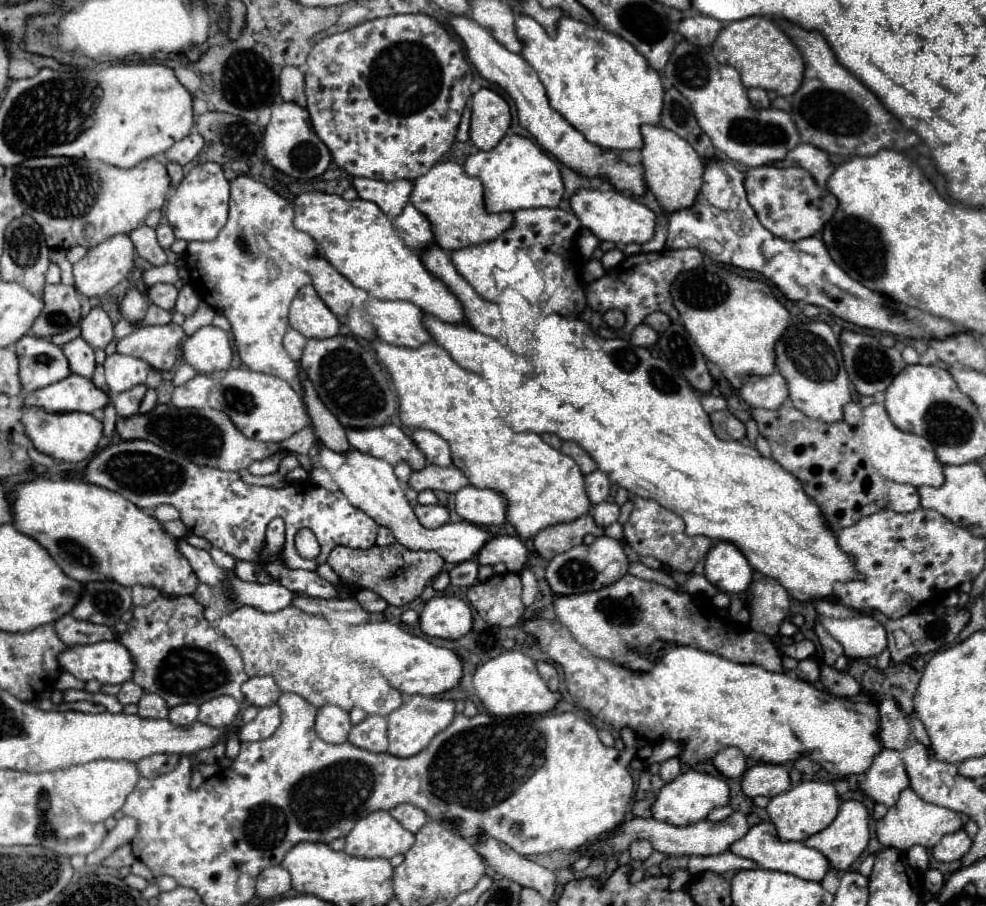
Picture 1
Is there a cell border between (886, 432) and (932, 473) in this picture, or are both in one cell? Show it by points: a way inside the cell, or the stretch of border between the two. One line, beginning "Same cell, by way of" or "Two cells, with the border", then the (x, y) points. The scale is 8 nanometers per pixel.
Same cell, by way of (912, 466), (928, 469)

